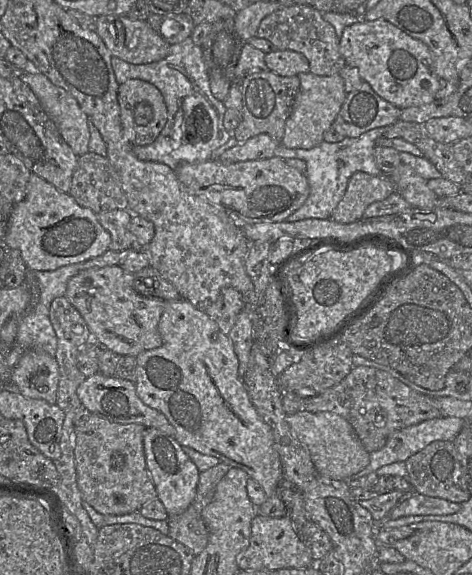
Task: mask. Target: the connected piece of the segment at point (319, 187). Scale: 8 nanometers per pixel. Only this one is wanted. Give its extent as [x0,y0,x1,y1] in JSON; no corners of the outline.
[275,127,386,222]

